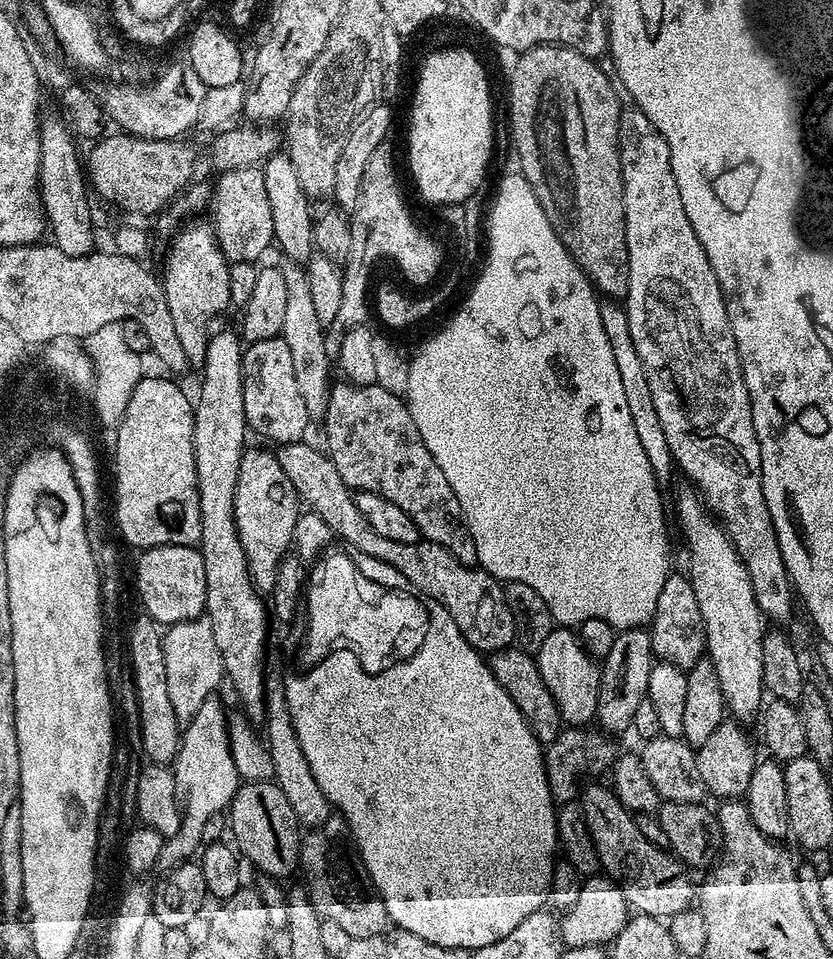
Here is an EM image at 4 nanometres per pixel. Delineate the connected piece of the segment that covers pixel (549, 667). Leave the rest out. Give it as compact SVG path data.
M568 626L553 627L534 655L546 690L554 694L561 721L576 730L582 729L583 724L591 725L598 710L601 665L585 650L579 635Z

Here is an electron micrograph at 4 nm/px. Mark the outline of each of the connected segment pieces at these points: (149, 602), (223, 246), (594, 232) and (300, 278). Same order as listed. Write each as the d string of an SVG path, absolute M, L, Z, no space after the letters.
M196 546L146 548L136 560L136 592L145 613L160 626L177 624L205 615L206 562Z
M256 166L239 168L221 172L215 179L216 188L214 184L210 196L210 213L222 254L231 263L259 261L259 256L274 244L274 218L270 218L270 198L266 198L263 171Z
M539 44L537 48L525 48L519 53L516 65L508 76L508 120L512 123L512 144L516 147L516 156L520 159L518 170L530 182L550 226L558 234L558 238L566 246L566 250L576 259L576 265L584 271L585 276L592 282L593 288L601 297L623 301L628 295L630 286L630 266L626 250L626 218L624 217L624 187L622 186L622 162L620 161L620 104L621 93L614 83L613 77L599 68L597 61L591 56L584 56L572 48L562 44Z
M288 264L283 267L283 278L286 279L286 307L280 337L289 347L293 359L294 378L297 379L298 390L301 391L302 400L306 405L308 419L311 423L318 424L324 420L328 409L331 381L330 360L322 336L324 326L315 313L307 271L299 265Z

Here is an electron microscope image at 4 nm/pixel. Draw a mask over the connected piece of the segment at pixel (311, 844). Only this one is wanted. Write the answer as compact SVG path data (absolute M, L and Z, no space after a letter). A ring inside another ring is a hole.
M333 815L325 824L319 825L303 837L300 846L300 868L304 872L308 901L320 915L321 920L329 920L342 930L347 930L353 938L374 938L384 936L389 931L390 921L386 906L372 885L370 874L362 862L352 831L343 816Z

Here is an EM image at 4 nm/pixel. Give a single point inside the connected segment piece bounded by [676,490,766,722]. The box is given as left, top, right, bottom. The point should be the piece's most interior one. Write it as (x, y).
(735, 626)

